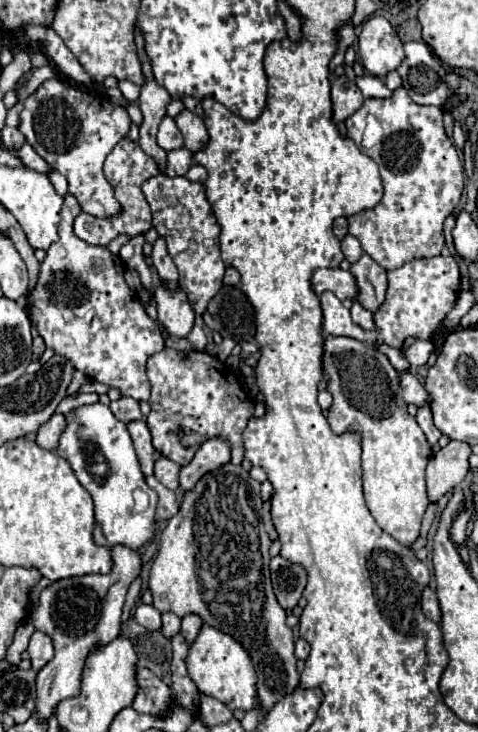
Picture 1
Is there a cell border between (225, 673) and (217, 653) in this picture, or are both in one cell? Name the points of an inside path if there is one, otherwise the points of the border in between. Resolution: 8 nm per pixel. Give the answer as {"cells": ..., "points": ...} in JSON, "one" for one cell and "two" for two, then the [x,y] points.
{"cells":"one","points":[[215,668],[209,658]]}

